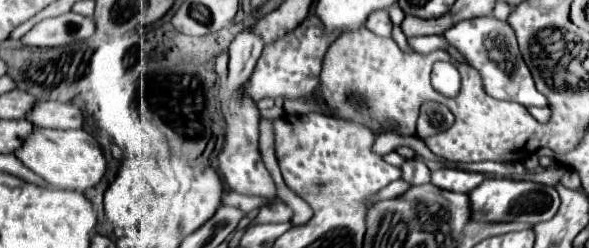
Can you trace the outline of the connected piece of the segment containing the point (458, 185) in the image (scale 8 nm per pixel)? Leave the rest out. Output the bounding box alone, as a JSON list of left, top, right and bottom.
[430,169,486,193]

